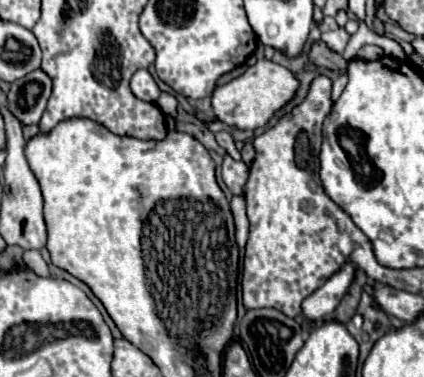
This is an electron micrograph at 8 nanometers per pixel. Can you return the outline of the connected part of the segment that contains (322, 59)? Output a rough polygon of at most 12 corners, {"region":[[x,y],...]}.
{"region":[[324,41],[310,47],[308,59],[318,67],[346,73],[348,61]]}

